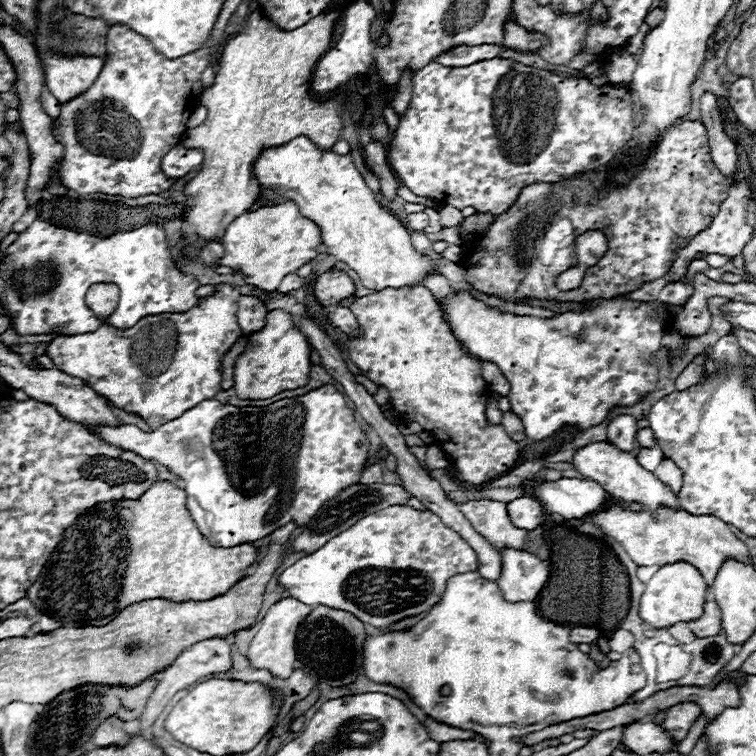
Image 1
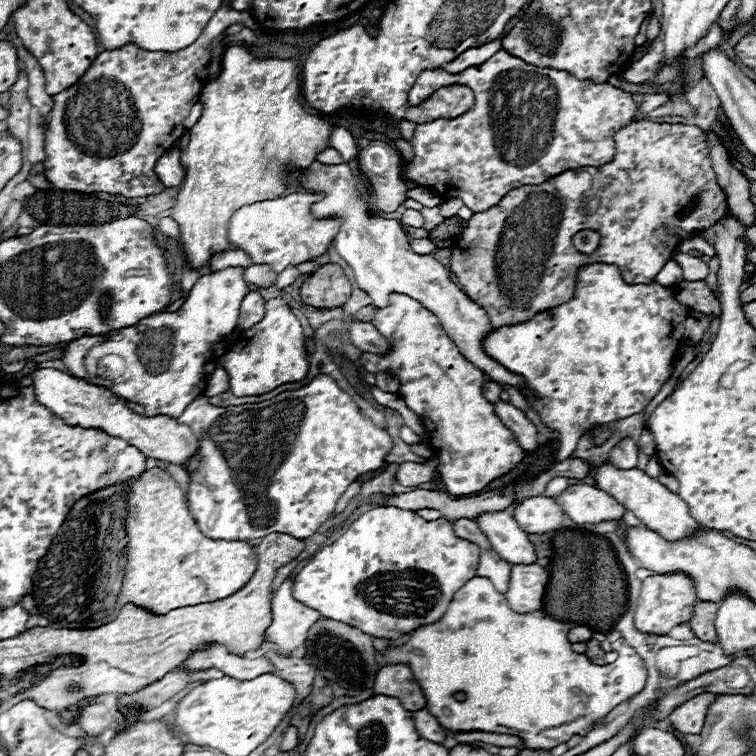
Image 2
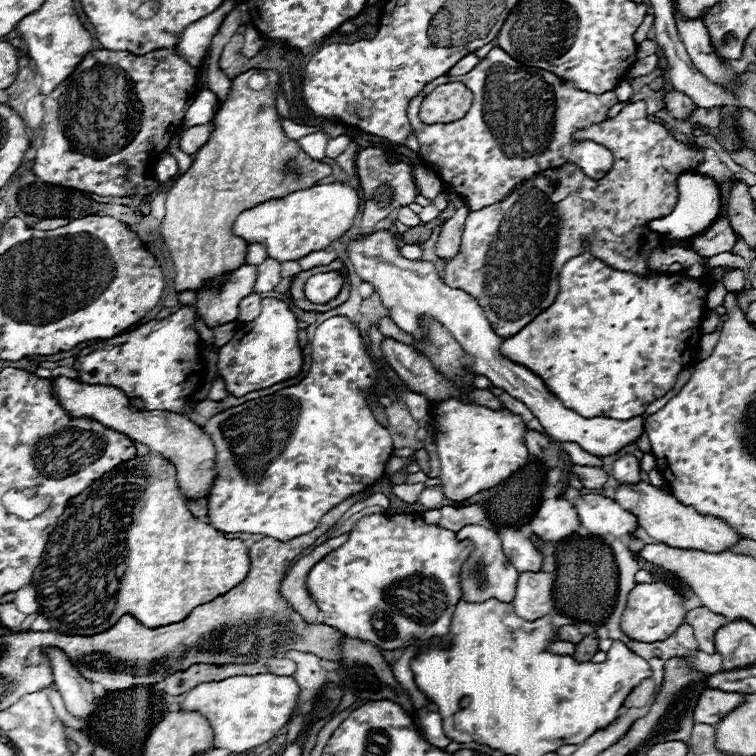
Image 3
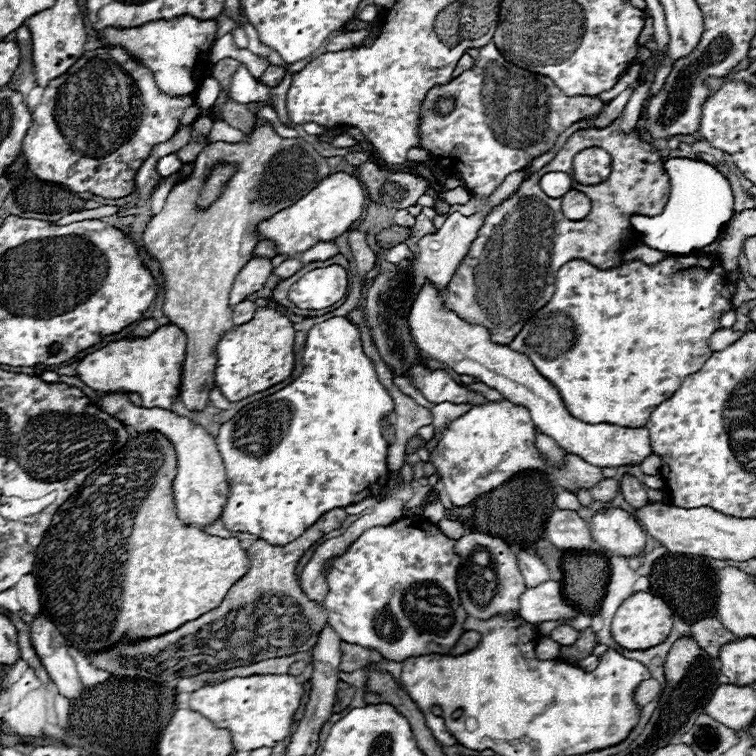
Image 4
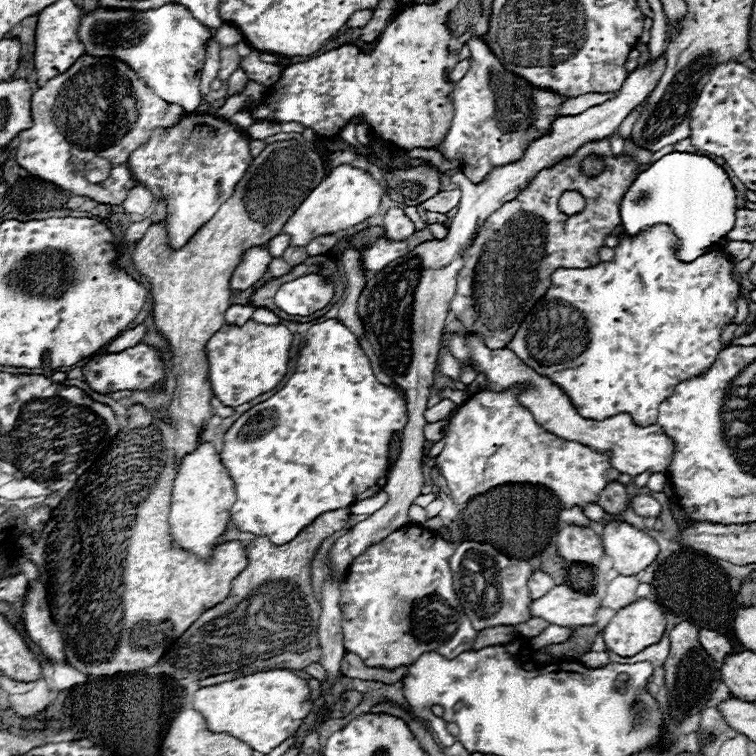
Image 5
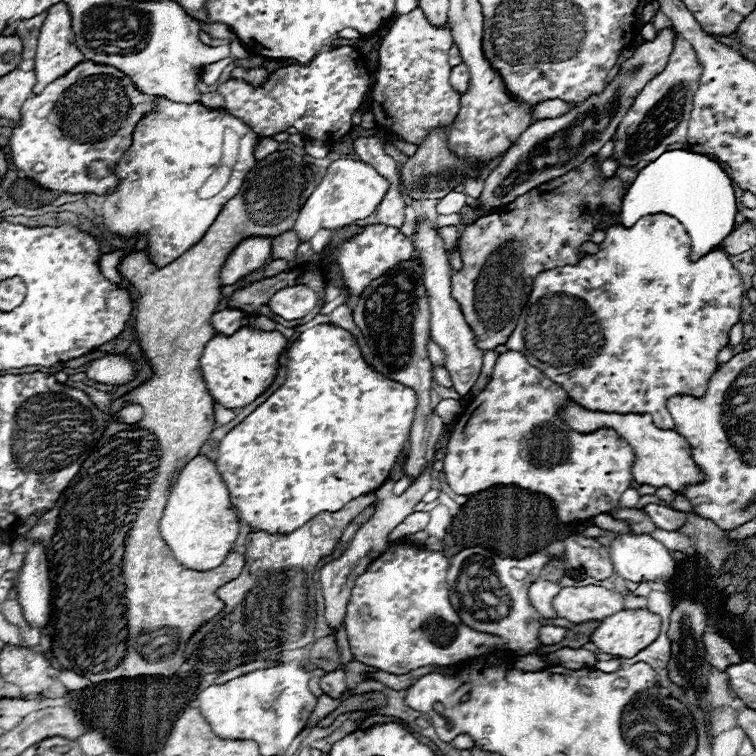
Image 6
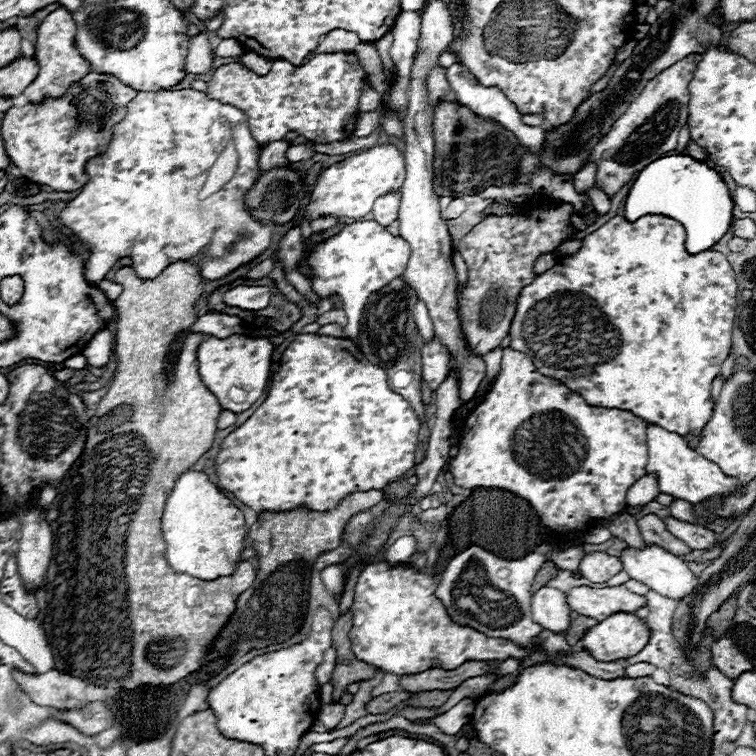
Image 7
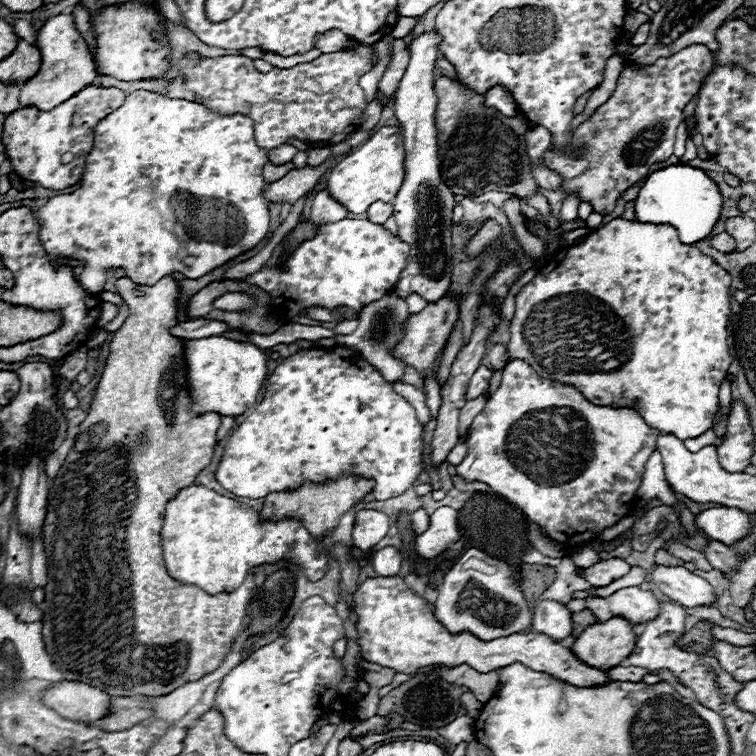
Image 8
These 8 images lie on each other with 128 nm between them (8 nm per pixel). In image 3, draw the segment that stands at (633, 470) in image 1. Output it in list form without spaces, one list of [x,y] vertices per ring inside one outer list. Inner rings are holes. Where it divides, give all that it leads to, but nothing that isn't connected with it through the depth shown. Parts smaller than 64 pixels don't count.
[[[646,482],[636,486],[618,486],[616,502],[638,518],[638,526],[644,528],[656,542],[668,544],[680,550],[704,550],[704,552],[722,552],[730,550],[734,544],[742,540],[742,536],[722,518],[698,514],[692,506],[682,506],[672,494],[658,490]]]

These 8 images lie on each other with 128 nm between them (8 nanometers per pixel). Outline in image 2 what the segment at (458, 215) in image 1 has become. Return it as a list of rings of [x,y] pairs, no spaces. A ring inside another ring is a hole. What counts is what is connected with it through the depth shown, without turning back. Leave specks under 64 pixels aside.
[[[450,198],[450,200],[446,200],[446,202],[440,206],[440,212],[442,212],[444,218],[450,218],[450,216],[456,216],[456,212],[458,212],[462,206],[464,206],[464,204],[462,204],[460,198]]]

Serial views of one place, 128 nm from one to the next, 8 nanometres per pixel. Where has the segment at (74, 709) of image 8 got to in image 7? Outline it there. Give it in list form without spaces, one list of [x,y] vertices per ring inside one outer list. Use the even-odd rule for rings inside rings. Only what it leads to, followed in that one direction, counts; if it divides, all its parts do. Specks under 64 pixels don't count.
[[[14,670],[14,680],[38,706],[72,710],[72,708],[84,708],[88,704],[86,682],[76,676],[62,674],[58,670],[50,670],[38,676],[28,676]]]

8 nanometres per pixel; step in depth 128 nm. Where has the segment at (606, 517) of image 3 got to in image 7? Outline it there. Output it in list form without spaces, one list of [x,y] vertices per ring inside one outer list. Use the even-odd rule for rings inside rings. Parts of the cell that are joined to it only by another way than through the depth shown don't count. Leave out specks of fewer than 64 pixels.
[[[646,546],[644,550],[628,548],[620,558],[622,558],[622,564],[624,564],[624,572],[628,572],[630,578],[634,578],[638,582],[644,582],[654,592],[658,592],[662,596],[668,596],[672,600],[682,600],[684,596],[692,594],[694,588],[698,586],[698,578],[690,572],[688,564],[682,558],[672,556],[670,552],[666,552],[658,546]]]

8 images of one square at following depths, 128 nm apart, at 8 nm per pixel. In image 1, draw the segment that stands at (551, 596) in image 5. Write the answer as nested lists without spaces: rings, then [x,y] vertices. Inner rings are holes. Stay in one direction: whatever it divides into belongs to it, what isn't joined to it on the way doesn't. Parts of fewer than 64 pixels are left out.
[[[500,550],[502,554],[502,576],[496,582],[502,596],[508,602],[530,602],[534,600],[546,578],[550,578],[548,564],[530,552],[520,550]]]

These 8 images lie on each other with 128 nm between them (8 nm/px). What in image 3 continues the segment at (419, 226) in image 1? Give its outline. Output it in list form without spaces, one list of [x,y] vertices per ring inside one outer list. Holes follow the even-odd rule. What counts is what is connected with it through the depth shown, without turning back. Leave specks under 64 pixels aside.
[[[402,206],[402,208],[398,210],[398,222],[402,222],[402,224],[408,226],[408,228],[412,228],[412,226],[418,226],[418,224],[420,224],[420,218],[418,218],[418,214],[414,214],[408,206]]]

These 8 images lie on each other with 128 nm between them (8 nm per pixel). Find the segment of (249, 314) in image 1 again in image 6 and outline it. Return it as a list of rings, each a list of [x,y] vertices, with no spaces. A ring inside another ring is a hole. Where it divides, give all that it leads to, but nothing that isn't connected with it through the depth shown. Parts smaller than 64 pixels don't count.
[[[220,310],[220,312],[212,314],[210,322],[212,322],[212,328],[216,330],[216,334],[232,336],[242,326],[248,326],[248,314],[242,310]]]

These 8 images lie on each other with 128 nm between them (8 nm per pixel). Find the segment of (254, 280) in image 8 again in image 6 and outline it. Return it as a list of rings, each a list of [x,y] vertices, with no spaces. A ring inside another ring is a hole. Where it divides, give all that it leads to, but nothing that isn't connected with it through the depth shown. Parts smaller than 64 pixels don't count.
[[[368,224],[362,228],[360,234],[354,234],[352,238],[348,238],[336,248],[334,262],[340,268],[348,294],[352,296],[352,300],[358,300],[370,282],[374,282],[376,278],[380,278],[400,262],[410,260],[412,254],[414,254],[414,246],[410,238],[400,234],[398,228],[390,228],[384,224]]]

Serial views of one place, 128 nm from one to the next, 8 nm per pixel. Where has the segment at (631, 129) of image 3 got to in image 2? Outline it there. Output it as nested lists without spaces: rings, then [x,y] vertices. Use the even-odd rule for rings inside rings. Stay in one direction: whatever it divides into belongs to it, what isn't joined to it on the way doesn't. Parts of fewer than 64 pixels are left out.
[[[632,120],[614,134],[614,142],[614,160],[608,166],[586,170],[592,176],[592,184],[578,200],[564,198],[552,188],[550,180],[546,180],[536,186],[528,184],[510,190],[500,204],[484,212],[474,212],[466,222],[458,250],[454,248],[450,256],[450,272],[458,278],[460,288],[490,314],[494,328],[526,322],[536,314],[566,302],[574,292],[574,274],[582,264],[614,264],[626,282],[650,284],[682,240],[714,226],[726,214],[726,196],[712,170],[706,134],[698,126]],[[692,198],[698,200],[694,214],[684,220],[674,218],[674,214],[678,214]],[[580,230],[594,230],[600,234],[600,246],[592,254],[582,254],[572,248],[572,236]]]

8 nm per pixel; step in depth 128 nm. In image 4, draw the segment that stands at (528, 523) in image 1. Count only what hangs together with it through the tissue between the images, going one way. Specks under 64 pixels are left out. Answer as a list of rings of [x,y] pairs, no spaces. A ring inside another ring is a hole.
[[[554,510],[548,518],[544,534],[562,552],[594,548],[594,540],[592,540],[588,522],[584,522],[572,510]]]

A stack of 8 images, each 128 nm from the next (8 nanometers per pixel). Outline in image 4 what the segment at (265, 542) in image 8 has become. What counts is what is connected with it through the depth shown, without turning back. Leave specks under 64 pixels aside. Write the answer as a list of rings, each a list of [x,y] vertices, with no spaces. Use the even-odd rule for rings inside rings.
[[[120,392],[104,394],[102,402],[96,402],[96,404],[102,410],[106,410],[110,416],[118,418],[122,424],[132,426],[138,432],[150,432],[150,430],[162,432],[174,444],[176,458],[178,458],[178,474],[174,478],[172,490],[174,490],[174,504],[178,510],[178,518],[182,524],[204,528],[220,518],[228,500],[226,468],[216,448],[216,440],[204,428],[164,408],[138,408],[128,402],[126,394],[120,394]]]

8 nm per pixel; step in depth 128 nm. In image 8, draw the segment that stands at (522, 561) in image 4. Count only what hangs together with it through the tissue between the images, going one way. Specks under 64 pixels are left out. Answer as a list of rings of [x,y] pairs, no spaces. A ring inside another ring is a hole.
[[[544,600],[534,608],[532,630],[550,636],[554,642],[564,642],[572,636],[574,630],[572,612],[564,604]]]

